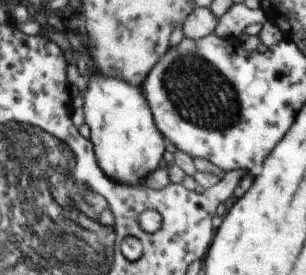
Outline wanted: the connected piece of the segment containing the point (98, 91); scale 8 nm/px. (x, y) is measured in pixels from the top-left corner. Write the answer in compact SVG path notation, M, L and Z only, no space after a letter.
M97 69L94 71L87 80L87 88L83 94L83 112L84 123L90 128L90 141L94 146L97 164L101 168L101 172L115 182L129 184L129 186L143 186L146 184L147 176L164 165L163 154L165 153L166 138L163 138L163 134L155 126L153 114L143 96L142 87L131 86L123 79L101 74Z

